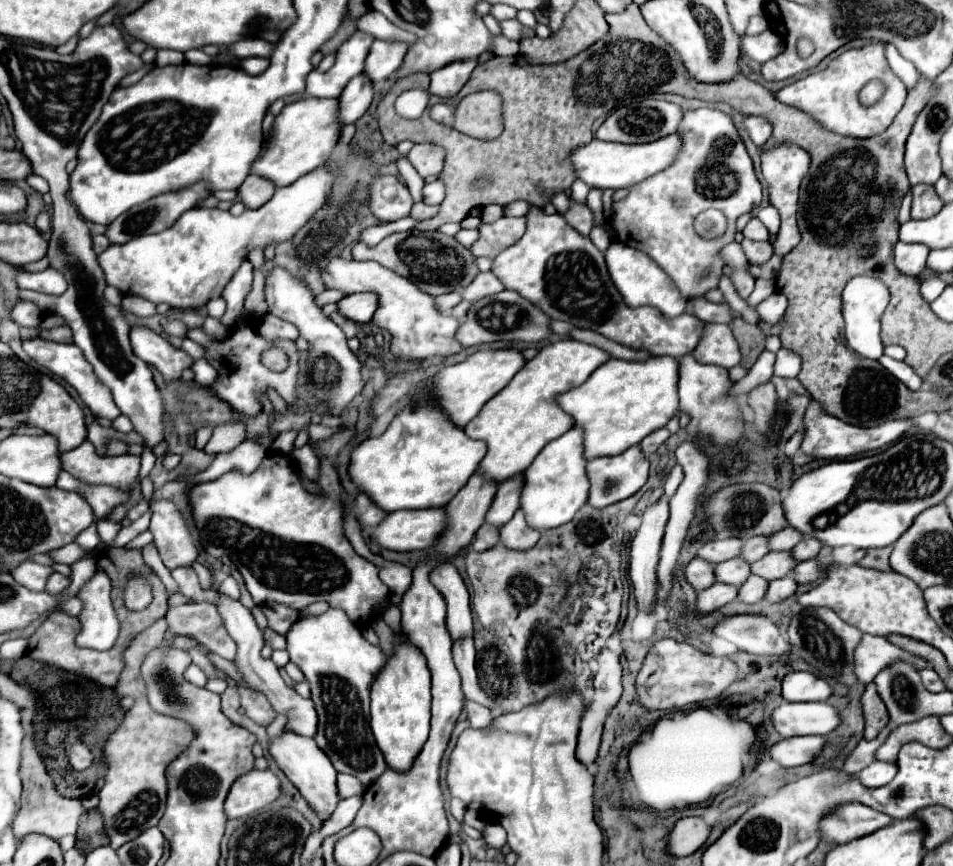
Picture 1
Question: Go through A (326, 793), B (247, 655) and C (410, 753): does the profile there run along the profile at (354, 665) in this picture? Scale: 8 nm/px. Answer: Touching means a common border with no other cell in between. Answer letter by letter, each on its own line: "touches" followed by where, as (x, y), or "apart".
A: touches (325, 755)
B: touches (316, 714)
C: touches (370, 714)

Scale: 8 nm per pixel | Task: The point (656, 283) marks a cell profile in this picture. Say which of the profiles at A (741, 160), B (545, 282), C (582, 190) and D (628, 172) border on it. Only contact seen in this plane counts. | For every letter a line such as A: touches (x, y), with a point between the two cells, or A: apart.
A: touches (657, 265)
B: touches (630, 305)
C: apart
D: apart

